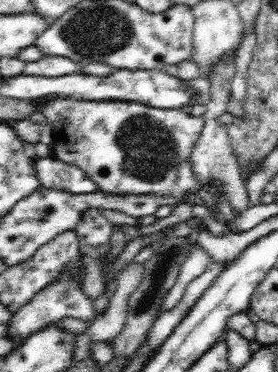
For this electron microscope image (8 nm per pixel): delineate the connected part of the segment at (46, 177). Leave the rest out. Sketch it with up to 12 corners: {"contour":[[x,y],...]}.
{"contour":[[30,159],[39,185],[73,194],[99,190],[78,167]]}

